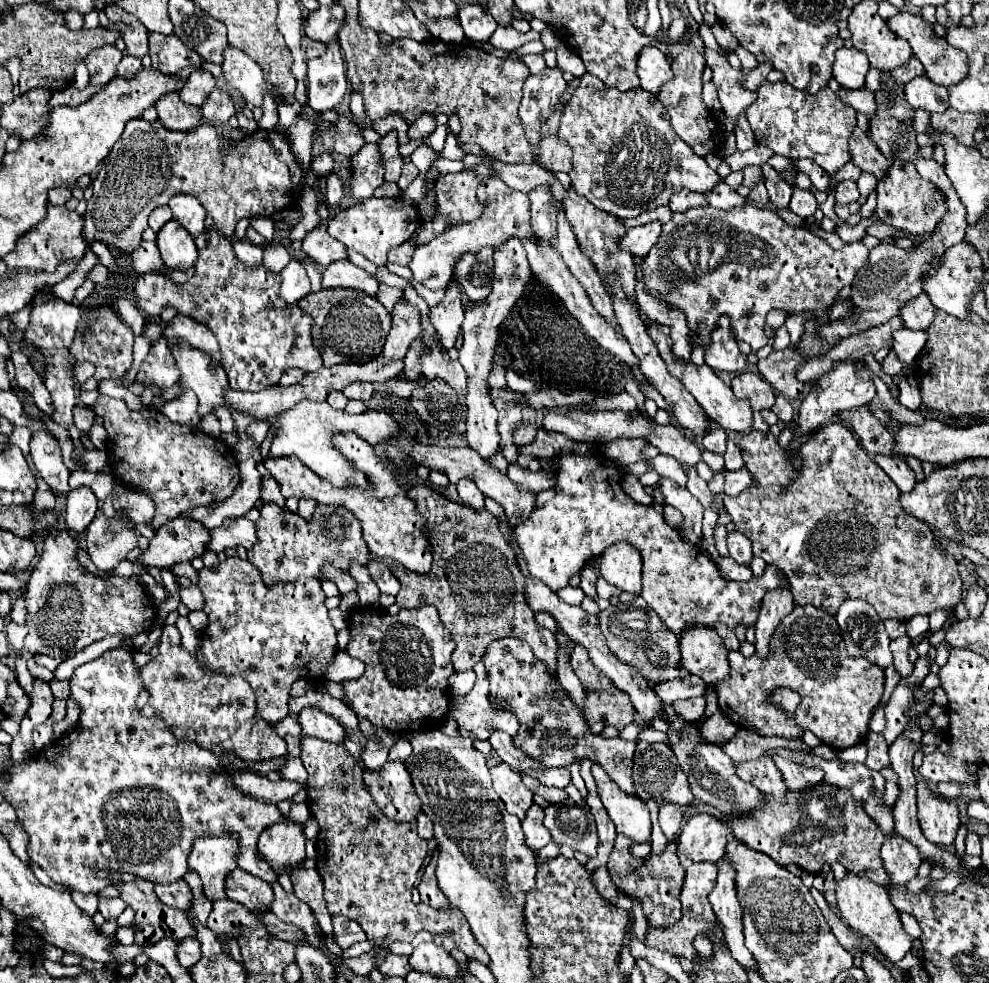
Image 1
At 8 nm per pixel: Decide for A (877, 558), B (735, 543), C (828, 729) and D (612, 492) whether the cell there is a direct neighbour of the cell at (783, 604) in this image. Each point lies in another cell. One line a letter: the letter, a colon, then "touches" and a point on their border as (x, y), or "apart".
A: touches (793, 597)
B: apart
C: touches (772, 634)
D: touches (761, 602)

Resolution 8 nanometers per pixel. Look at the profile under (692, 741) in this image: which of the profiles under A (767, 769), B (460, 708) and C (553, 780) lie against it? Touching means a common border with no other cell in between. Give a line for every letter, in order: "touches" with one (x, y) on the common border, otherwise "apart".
A: touches (745, 780)
B: apart
C: apart

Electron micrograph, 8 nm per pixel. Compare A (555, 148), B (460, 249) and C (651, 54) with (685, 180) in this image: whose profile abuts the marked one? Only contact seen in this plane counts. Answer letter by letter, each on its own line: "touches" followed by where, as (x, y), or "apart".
A: touches (569, 149)
B: apart
C: touches (645, 90)

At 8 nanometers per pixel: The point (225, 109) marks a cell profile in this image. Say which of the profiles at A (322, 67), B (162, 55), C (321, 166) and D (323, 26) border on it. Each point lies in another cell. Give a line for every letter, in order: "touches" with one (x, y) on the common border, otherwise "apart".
A: apart
B: apart
C: apart
D: apart

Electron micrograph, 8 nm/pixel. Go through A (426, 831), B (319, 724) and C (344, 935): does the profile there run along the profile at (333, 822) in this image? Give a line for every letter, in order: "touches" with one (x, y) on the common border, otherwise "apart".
A: touches (418, 833)
B: touches (323, 739)
C: touches (355, 921)

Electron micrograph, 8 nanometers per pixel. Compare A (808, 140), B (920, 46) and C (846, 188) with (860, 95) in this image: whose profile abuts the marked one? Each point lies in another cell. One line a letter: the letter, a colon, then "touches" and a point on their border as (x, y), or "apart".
A: touches (845, 102)
B: apart
C: apart

